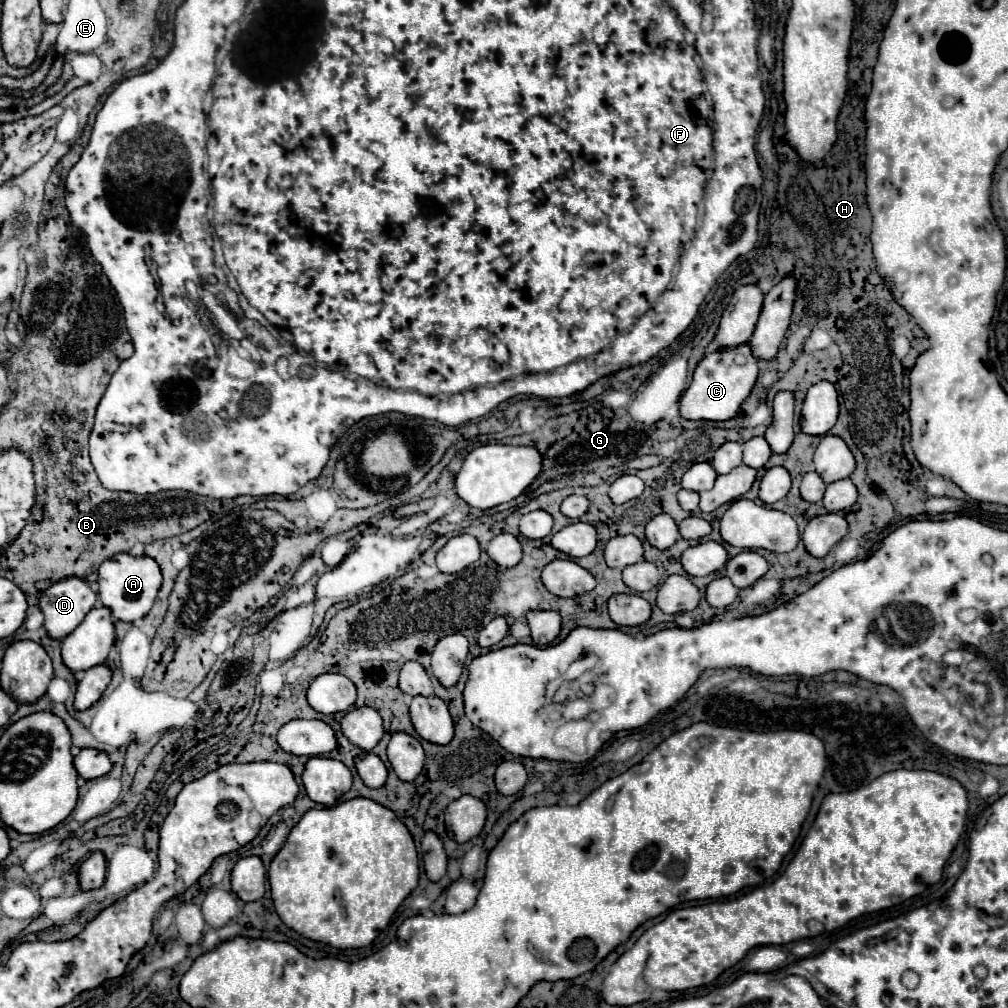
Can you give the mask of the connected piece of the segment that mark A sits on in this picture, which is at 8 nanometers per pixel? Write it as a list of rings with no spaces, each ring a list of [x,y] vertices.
[[[116,554],[114,558],[106,560],[98,568],[98,598],[102,606],[106,606],[112,618],[122,622],[134,622],[144,618],[162,586],[162,572],[158,564],[148,556],[132,556],[132,554]]]

